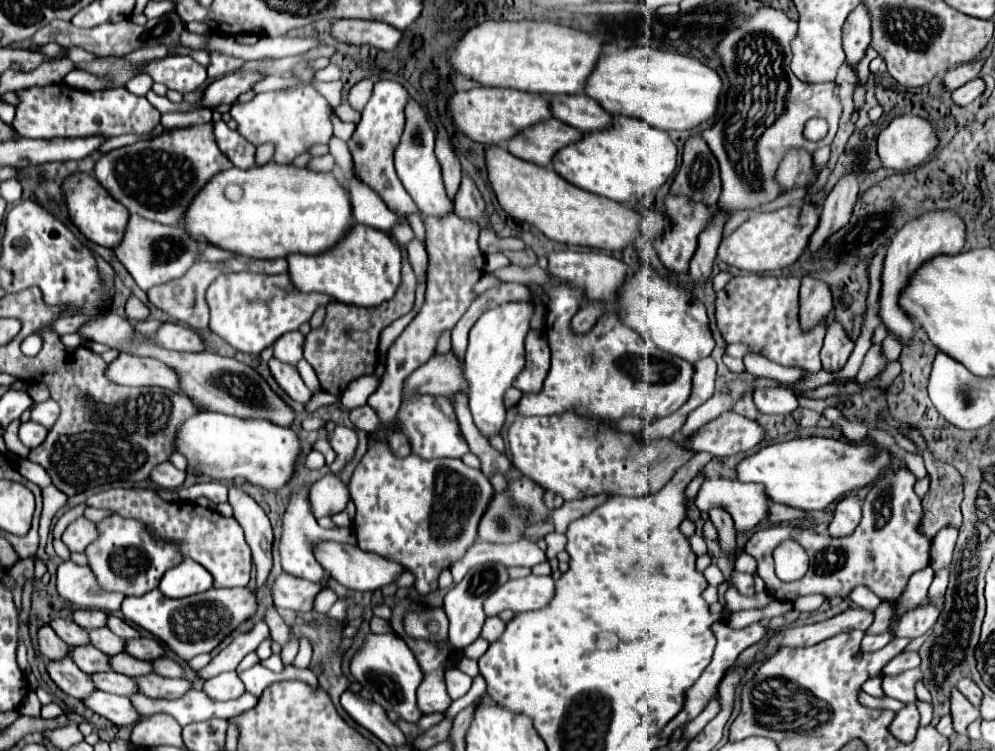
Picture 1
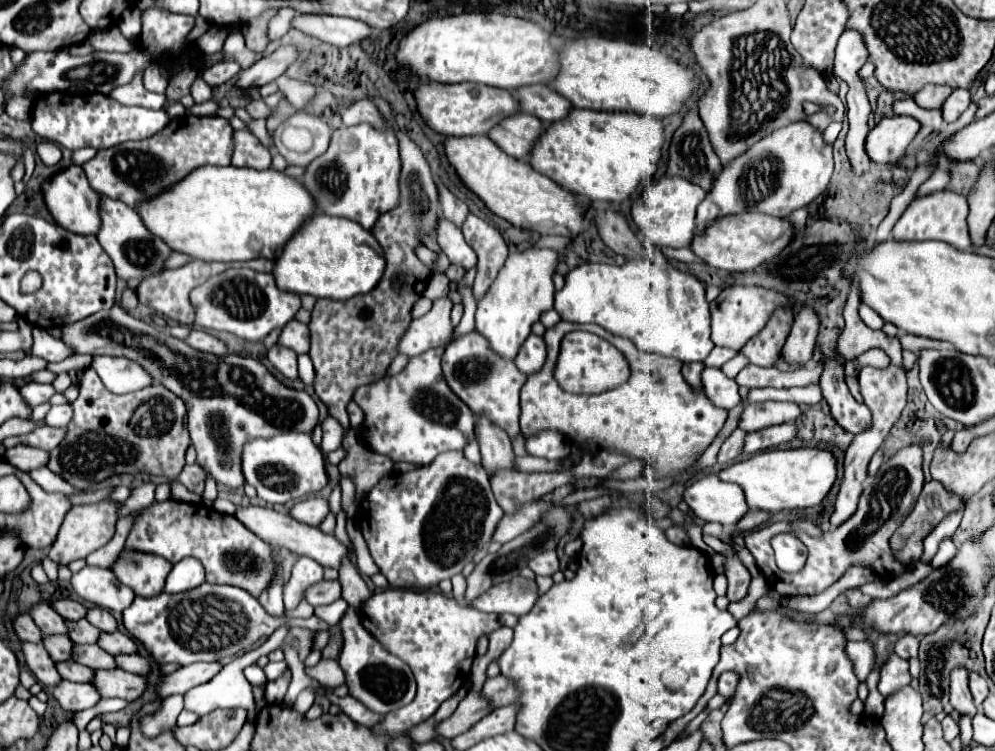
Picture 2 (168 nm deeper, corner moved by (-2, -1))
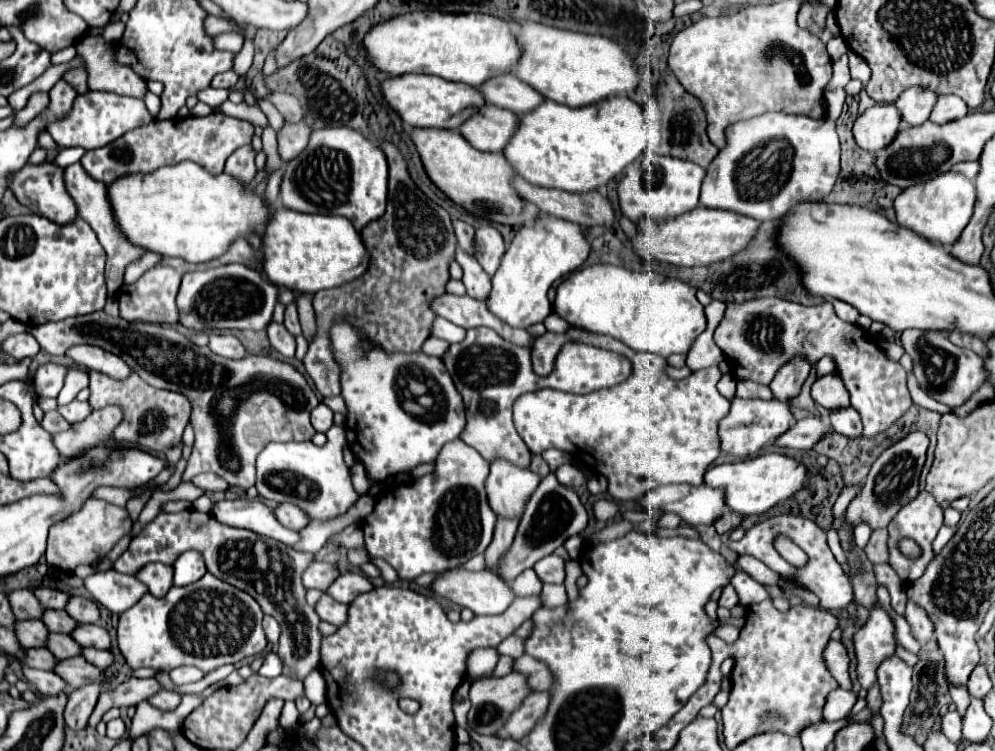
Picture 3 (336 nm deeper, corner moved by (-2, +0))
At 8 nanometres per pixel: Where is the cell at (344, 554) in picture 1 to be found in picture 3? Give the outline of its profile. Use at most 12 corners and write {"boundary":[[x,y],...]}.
{"boundary":[[221,500],[211,514],[289,546],[299,534],[259,500]]}

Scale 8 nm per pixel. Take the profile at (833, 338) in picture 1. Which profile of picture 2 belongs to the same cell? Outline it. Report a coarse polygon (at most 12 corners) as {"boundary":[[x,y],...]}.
{"boundary":[[843,361],[823,363],[821,389],[845,431],[869,429],[871,413],[851,397]]}

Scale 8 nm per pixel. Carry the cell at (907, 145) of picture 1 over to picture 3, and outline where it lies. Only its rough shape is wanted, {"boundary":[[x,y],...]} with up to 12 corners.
{"boundary":[[871,106],[853,124],[859,148],[879,152],[893,142],[901,114]]}

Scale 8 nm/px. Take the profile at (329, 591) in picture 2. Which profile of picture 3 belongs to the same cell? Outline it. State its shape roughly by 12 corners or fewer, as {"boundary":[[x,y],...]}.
{"boundary":[[341,574],[327,590],[349,604],[373,590],[367,576]]}

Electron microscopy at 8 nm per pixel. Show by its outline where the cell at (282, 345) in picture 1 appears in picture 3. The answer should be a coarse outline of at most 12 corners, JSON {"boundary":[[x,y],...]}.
{"boundary":[[297,304],[285,306],[285,328],[293,334],[301,334]]}

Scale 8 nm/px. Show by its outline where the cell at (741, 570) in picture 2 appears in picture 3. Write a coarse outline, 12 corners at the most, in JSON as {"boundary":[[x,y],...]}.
{"boundary":[[727,586],[719,598],[719,606],[733,608],[739,596],[733,586]]}

